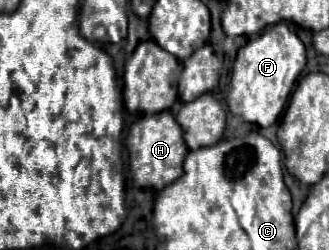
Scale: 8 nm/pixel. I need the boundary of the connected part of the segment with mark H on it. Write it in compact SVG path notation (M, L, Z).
M169 111L147 115L131 125L125 147L129 151L129 167L133 183L141 189L161 191L169 183L177 181L183 175L183 159L189 153L189 147L183 141L181 127Z

